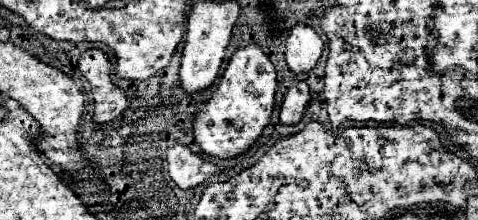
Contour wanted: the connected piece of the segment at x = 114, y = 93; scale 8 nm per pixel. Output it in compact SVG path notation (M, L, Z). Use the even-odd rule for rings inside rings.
M89 49L79 59L81 75L91 83L91 93L95 101L93 121L109 123L117 119L127 109L125 93L111 83L111 65L101 49Z

